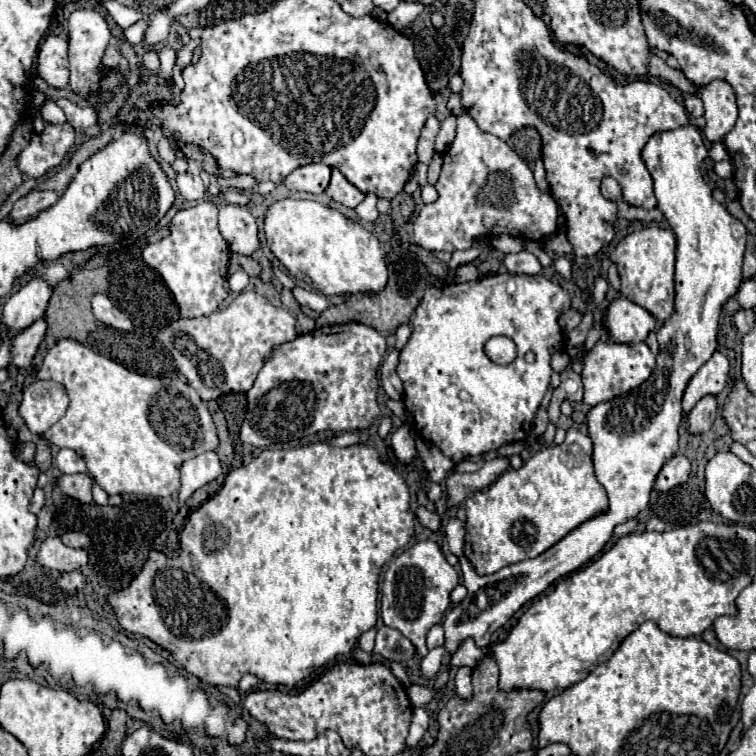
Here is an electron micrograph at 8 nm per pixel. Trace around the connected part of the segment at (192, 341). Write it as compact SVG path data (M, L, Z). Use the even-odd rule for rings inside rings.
M242 292L238 298L232 300L232 304L224 310L212 312L210 316L202 316L202 318L180 318L172 324L168 324L166 328L156 332L158 340L162 340L162 344L170 350L172 358L178 364L178 370L186 376L188 384L200 394L200 398L204 402L208 400L216 400L222 394L228 392L248 392L258 376L258 372L262 370L264 362L272 356L274 348L296 340L300 334L296 330L296 318L284 310L284 308L276 308L272 306L266 298L258 296L256 292Z

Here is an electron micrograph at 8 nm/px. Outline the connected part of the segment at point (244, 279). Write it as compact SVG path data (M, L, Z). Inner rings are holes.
M238 270L238 272L234 272L234 274L228 278L228 284L230 284L230 290L238 294L238 292L242 292L242 290L248 286L248 274L242 272L242 270Z

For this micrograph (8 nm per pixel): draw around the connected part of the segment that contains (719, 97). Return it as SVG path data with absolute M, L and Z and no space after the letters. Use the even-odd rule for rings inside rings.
M714 80L702 86L698 94L704 100L704 110L706 110L704 136L710 142L722 142L724 134L730 132L738 120L734 90L726 80Z

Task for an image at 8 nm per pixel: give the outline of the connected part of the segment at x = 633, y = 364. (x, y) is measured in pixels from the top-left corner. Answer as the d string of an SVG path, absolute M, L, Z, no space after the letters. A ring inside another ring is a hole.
M596 342L592 350L588 350L582 358L582 384L584 384L584 404L590 408L608 402L614 396L626 394L632 388L638 388L654 368L654 354L646 346L646 342L638 344L618 344L618 342Z

